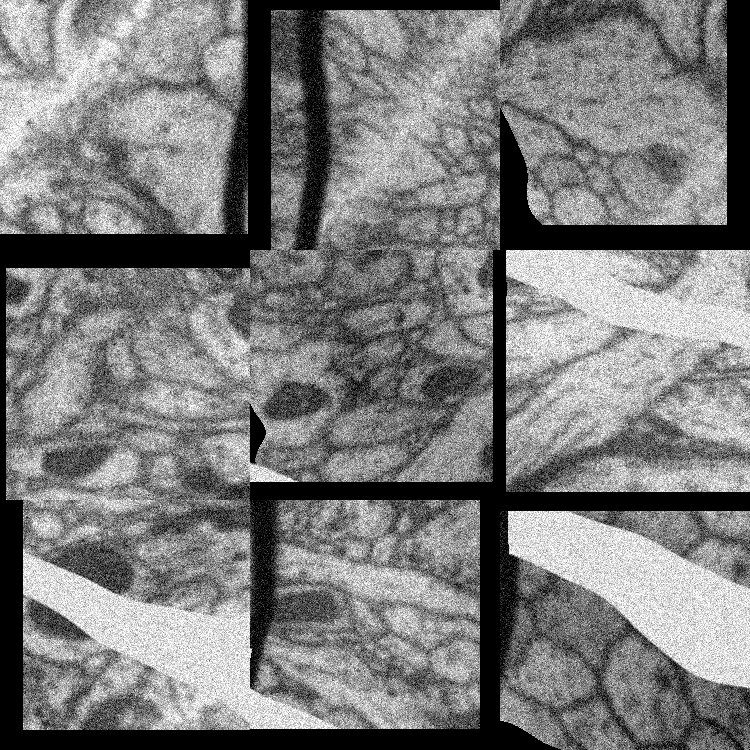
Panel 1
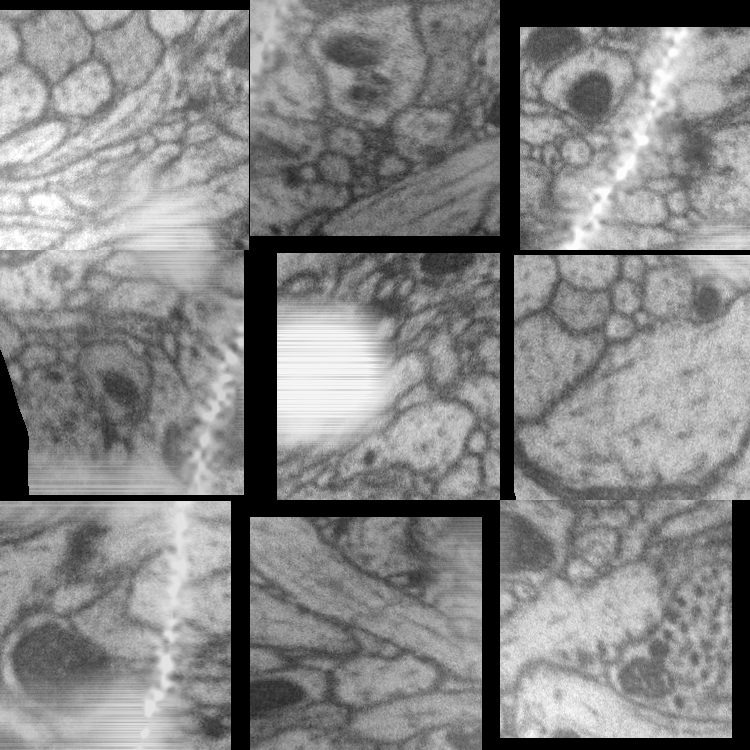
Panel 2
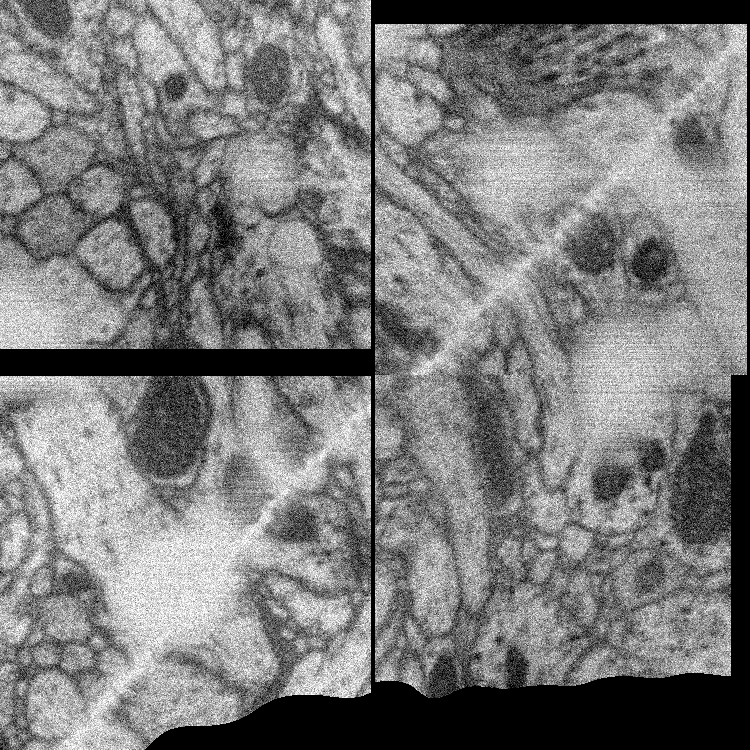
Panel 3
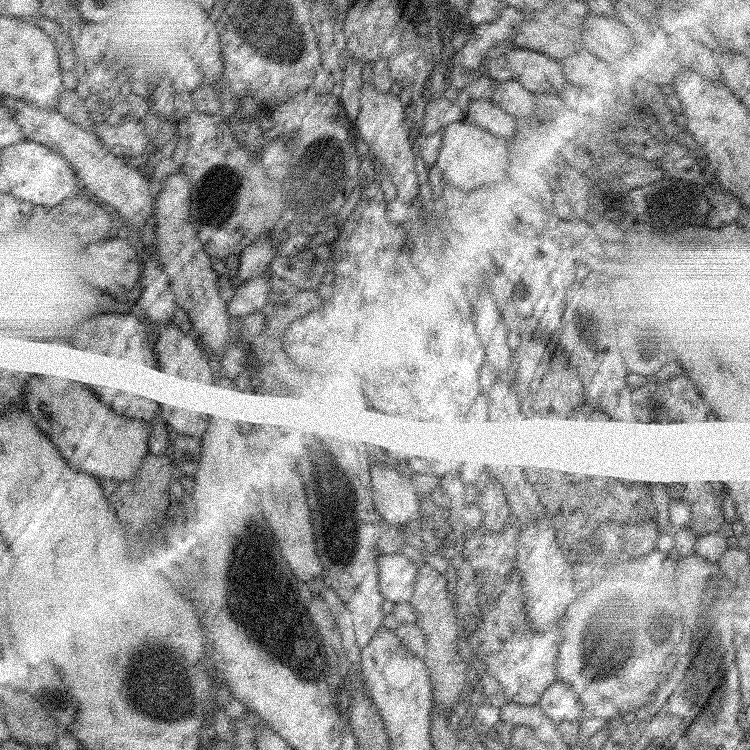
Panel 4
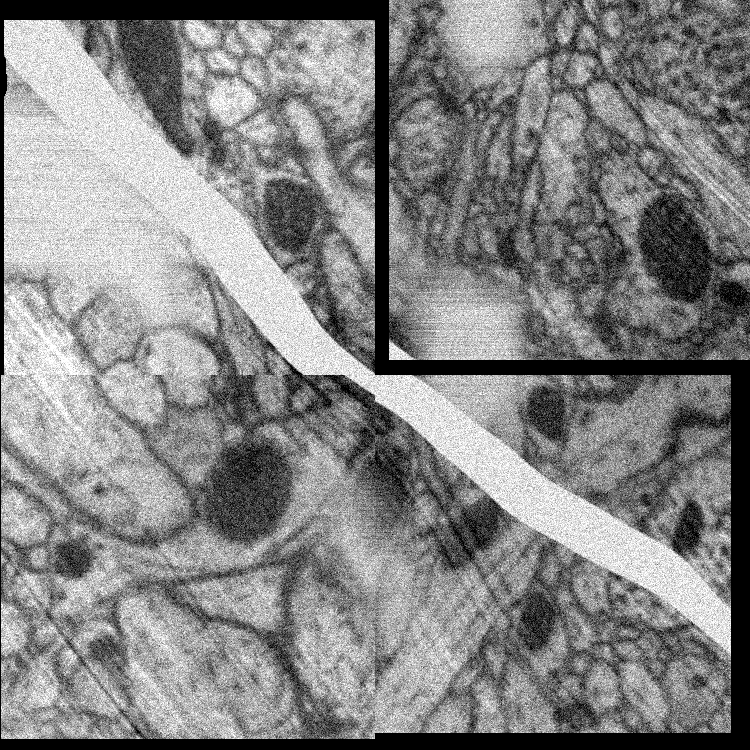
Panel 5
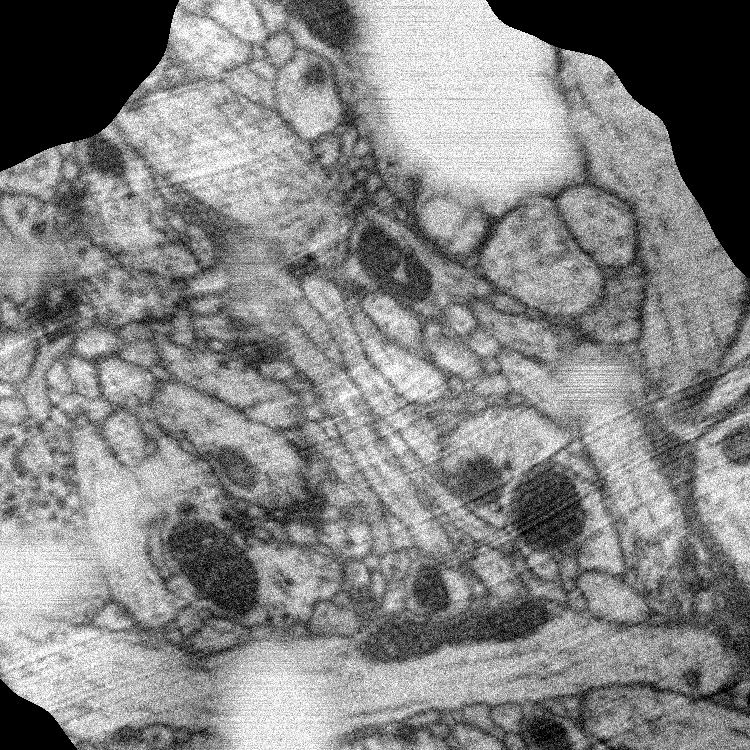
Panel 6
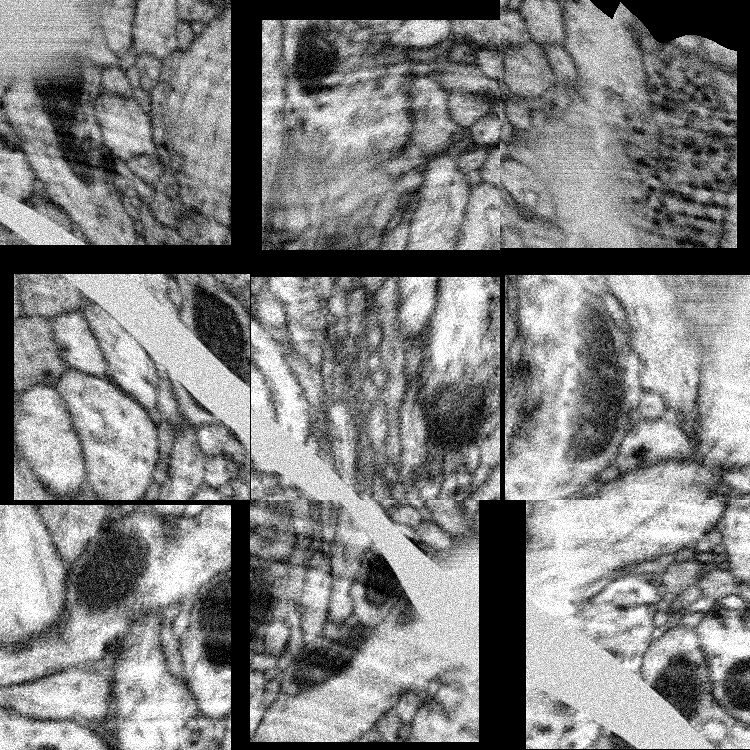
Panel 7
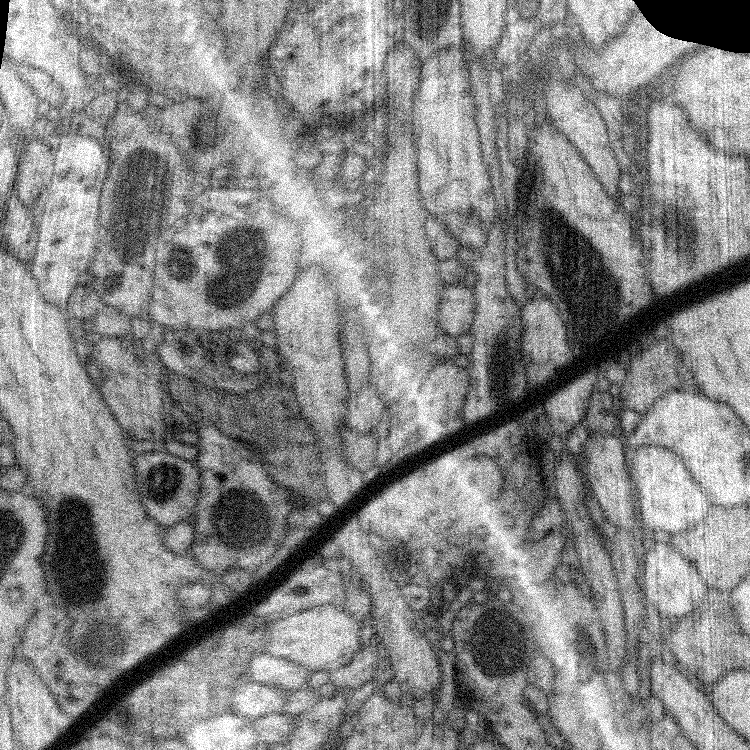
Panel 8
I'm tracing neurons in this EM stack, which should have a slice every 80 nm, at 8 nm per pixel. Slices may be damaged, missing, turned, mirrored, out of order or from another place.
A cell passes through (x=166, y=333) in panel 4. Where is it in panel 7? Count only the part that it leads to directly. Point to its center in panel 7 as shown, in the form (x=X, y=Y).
(x=131, y=365)

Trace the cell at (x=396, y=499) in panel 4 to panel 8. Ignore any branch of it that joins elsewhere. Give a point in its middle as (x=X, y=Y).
(x=443, y=390)

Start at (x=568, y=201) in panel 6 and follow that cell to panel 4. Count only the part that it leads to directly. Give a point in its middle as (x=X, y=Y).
(x=91, y=436)

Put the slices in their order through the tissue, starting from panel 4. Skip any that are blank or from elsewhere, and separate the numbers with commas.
4, 8, 3, 2, 1, 5, 7, 6

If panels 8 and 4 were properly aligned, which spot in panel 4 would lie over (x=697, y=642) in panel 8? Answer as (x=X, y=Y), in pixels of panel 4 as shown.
(x=85, y=223)

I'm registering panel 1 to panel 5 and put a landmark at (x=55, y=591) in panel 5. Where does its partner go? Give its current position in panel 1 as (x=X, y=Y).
(x=33, y=199)

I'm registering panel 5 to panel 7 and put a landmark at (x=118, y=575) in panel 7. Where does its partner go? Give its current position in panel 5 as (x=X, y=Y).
(x=259, y=491)

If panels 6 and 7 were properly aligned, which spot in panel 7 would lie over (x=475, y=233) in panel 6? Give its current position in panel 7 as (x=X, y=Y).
(x=129, y=382)

